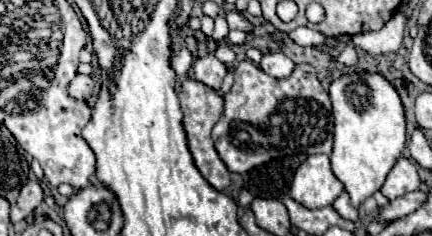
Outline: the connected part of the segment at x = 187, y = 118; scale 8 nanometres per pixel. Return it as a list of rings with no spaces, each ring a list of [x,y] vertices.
[[[191,78],[181,82],[179,98],[181,98],[181,110],[185,114],[183,116],[183,128],[187,134],[187,144],[189,144],[189,152],[193,156],[193,162],[195,162],[197,170],[203,174],[203,178],[215,190],[225,190],[231,184],[231,172],[227,170],[227,166],[219,158],[219,154],[213,146],[213,140],[211,140],[211,130],[223,112],[223,98],[215,90],[211,90],[209,86],[203,86],[201,82],[195,82]]]

